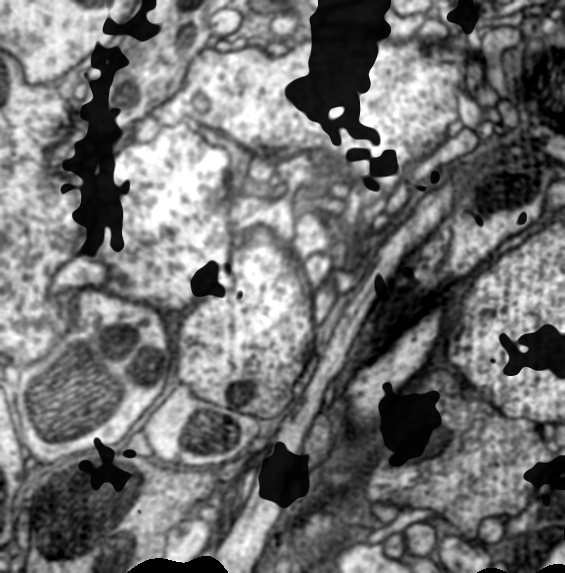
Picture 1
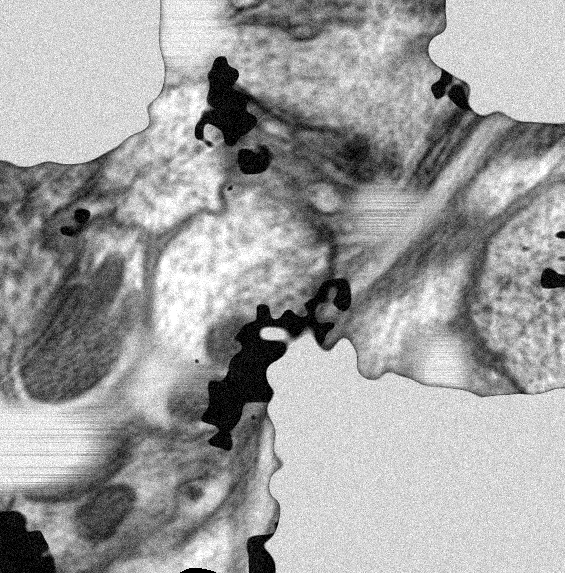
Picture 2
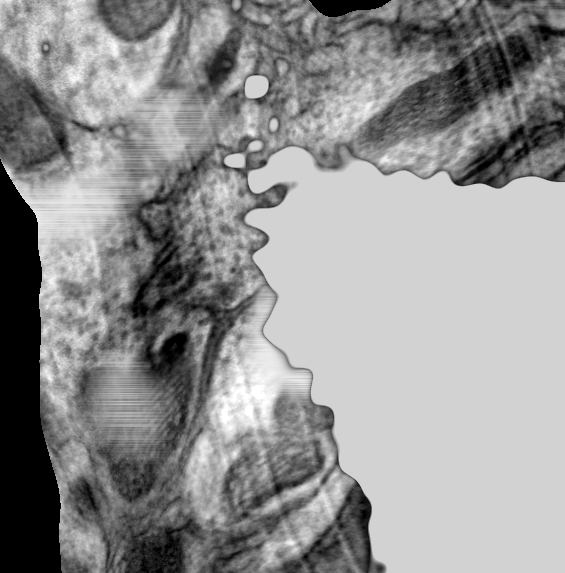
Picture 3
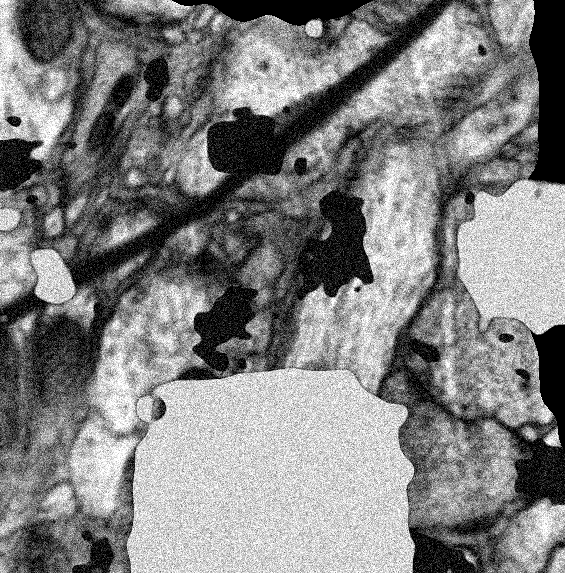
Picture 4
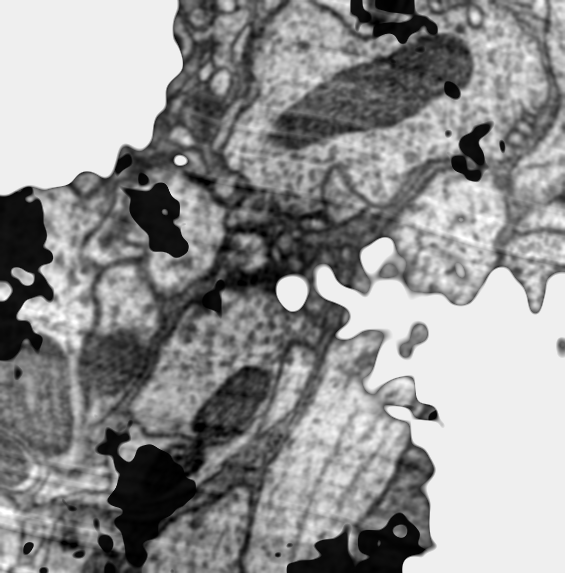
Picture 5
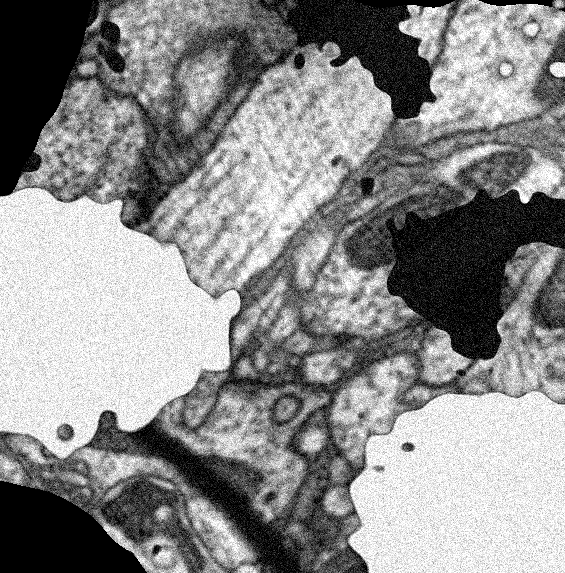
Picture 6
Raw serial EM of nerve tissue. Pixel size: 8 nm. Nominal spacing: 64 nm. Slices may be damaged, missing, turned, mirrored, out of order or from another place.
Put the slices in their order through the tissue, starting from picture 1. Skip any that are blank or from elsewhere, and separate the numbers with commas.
1, 2, 3, 4, 5, 6

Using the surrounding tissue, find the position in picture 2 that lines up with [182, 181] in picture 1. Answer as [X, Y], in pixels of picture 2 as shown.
[188, 117]

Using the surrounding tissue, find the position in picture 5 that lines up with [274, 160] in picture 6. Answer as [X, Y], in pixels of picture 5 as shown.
[352, 423]

